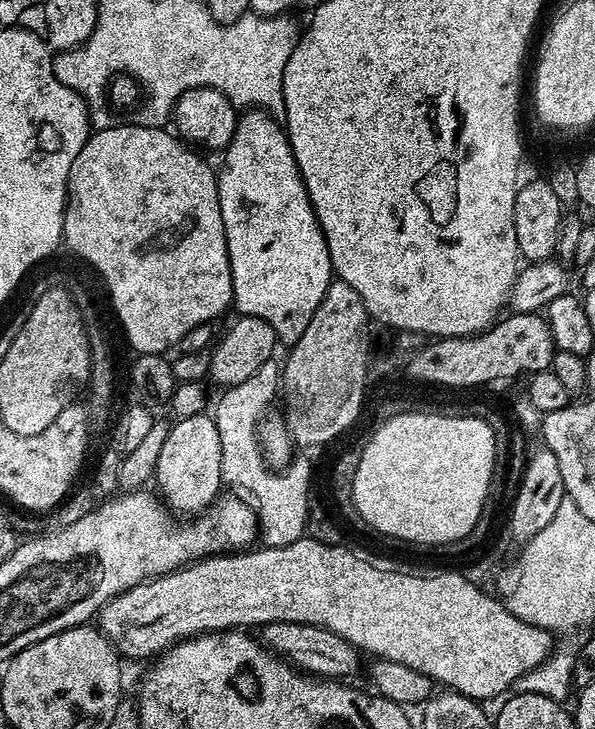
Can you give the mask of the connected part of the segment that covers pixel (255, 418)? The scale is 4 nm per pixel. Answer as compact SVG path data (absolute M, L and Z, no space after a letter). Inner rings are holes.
M275 359L265 360L262 366L246 382L225 387L216 404L216 412L211 413L212 421L218 426L218 438L222 441L222 481L228 484L229 489L239 490L256 509L258 521L258 540L265 548L277 548L278 546L290 546L294 542L305 539L308 526L308 498L312 492L313 465L308 465L300 458L293 459L292 463L283 470L273 470L264 461L264 455L260 449L260 422L269 411L268 406L272 399L277 399L280 392L280 377L282 368Z

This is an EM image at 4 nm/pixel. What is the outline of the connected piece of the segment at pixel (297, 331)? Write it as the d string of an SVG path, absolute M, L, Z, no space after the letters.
M248 110L239 117L236 125L236 133L232 141L223 153L224 165L218 168L218 194L220 195L220 209L222 210L222 226L226 230L226 246L228 247L228 257L230 258L230 270L232 271L232 302L235 311L240 316L257 316L265 320L274 330L277 341L281 345L291 346L306 334L306 326L310 326L310 317L314 310L322 302L329 284L334 279L330 254L326 246L326 238L322 234L319 222L316 221L316 212L312 208L312 203L308 197L306 186L302 182L302 174L298 170L298 162L294 162L292 147L288 141L288 133L282 127L281 121L275 116L269 116L263 110Z

